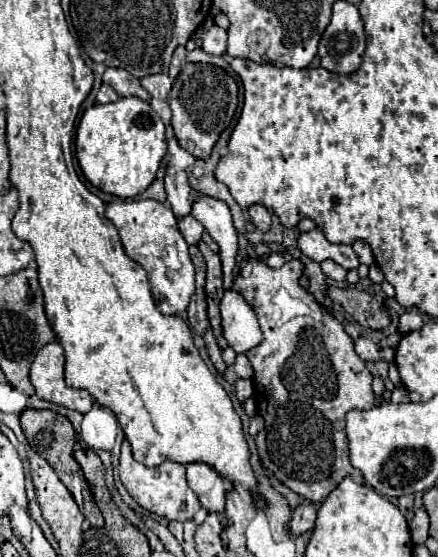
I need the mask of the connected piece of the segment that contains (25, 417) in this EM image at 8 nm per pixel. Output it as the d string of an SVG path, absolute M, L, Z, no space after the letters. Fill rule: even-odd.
M25 409L21 413L21 429L31 447L57 471L59 479L63 475L79 477L79 463L73 459L75 431L67 417L55 411Z

